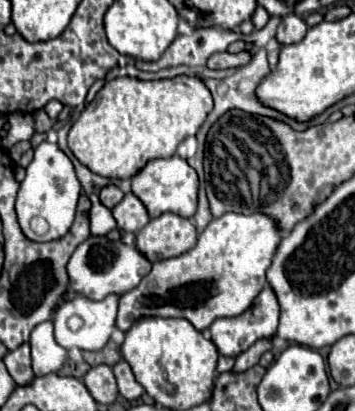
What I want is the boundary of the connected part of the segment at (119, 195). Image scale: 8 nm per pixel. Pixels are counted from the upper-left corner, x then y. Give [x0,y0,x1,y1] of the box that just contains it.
[99,185,123,209]

